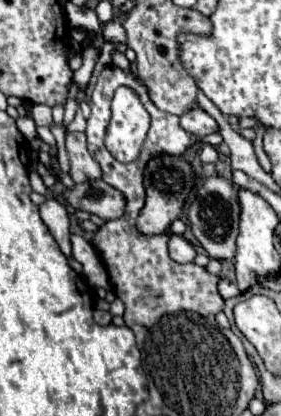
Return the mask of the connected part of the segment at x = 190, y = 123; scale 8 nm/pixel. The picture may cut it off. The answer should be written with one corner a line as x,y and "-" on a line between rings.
193,107
191,111
183,113
181,115
181,127
187,131
187,133
193,133
197,137
203,137
203,135
211,135
213,131
219,129
217,121
205,113
201,107

